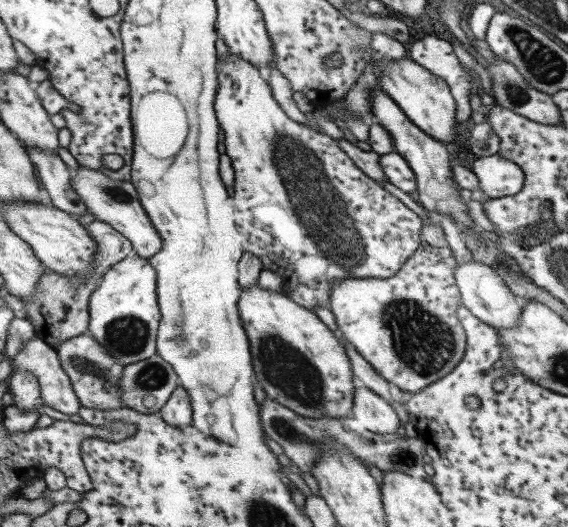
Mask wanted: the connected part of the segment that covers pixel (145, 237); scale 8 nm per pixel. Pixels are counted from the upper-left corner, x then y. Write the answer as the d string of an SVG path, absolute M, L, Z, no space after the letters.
M81 165L72 171L72 187L80 199L87 205L88 211L97 221L109 223L115 230L124 234L132 243L135 251L142 258L153 258L165 248L159 230L149 218L148 211L140 201L140 193L132 182L114 181L104 170L95 170Z

